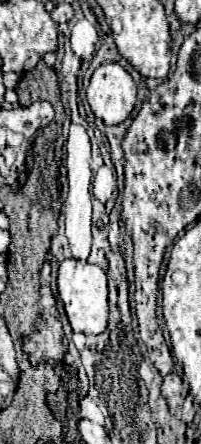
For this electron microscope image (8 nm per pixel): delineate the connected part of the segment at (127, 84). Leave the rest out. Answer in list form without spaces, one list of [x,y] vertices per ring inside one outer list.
[[[104,63],[100,65],[94,73],[92,73],[92,79],[90,79],[90,85],[88,85],[88,103],[92,107],[92,113],[96,117],[100,117],[104,121],[104,125],[118,125],[122,123],[124,119],[130,117],[134,105],[136,105],[136,85],[130,77],[130,73],[120,67],[118,63]]]

